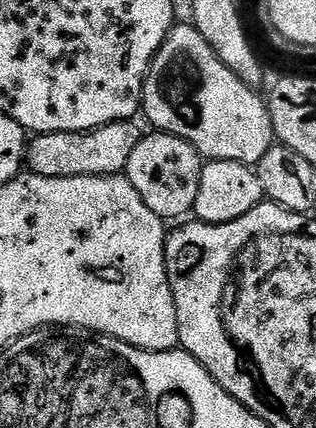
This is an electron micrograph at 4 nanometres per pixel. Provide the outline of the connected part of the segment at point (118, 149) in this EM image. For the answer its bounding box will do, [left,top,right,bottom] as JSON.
[27,121,143,178]

